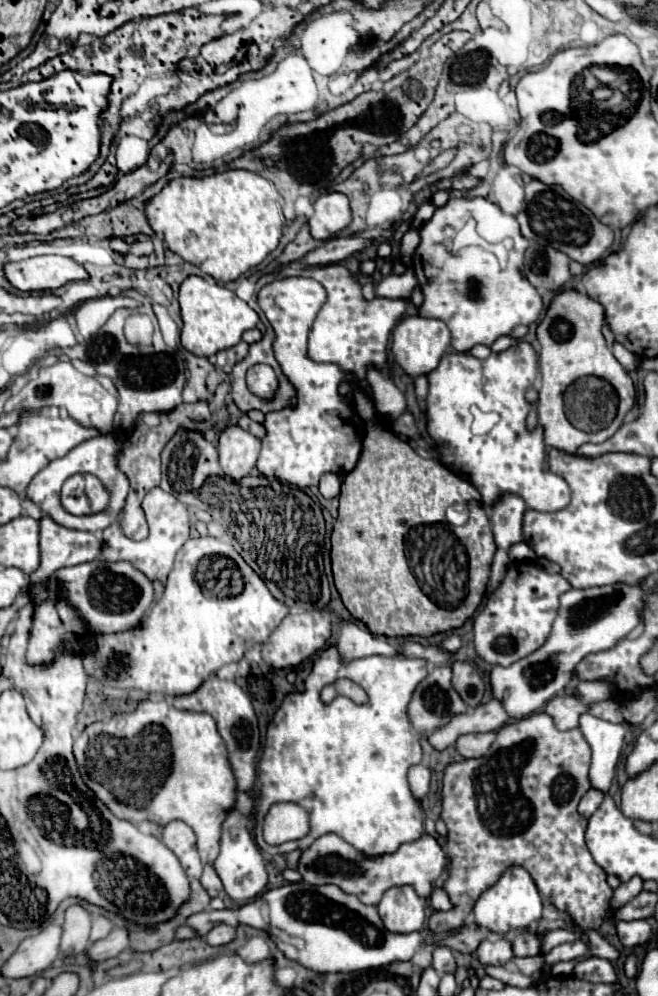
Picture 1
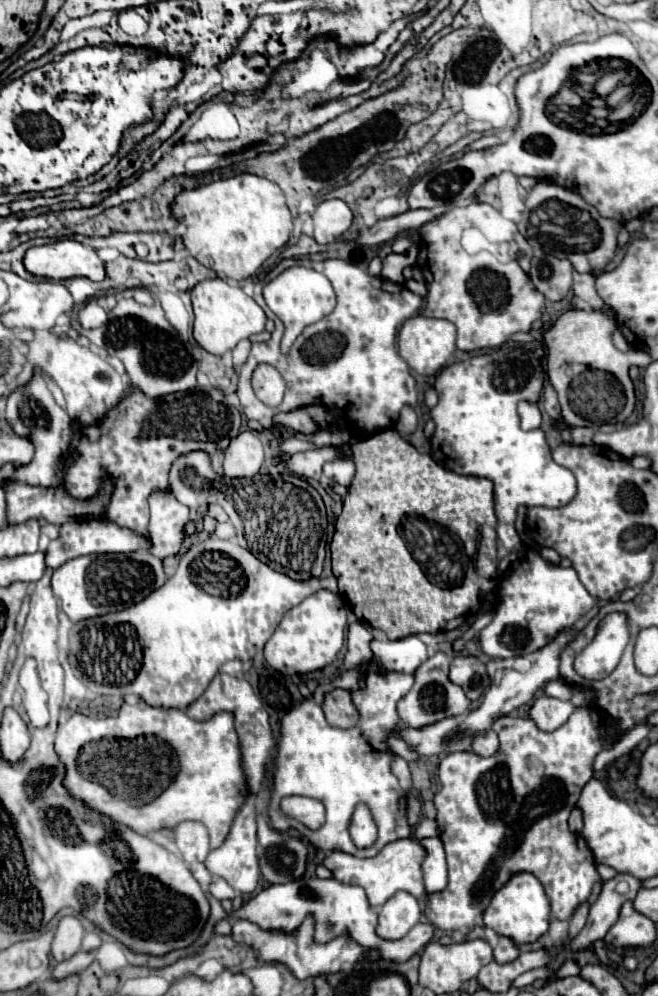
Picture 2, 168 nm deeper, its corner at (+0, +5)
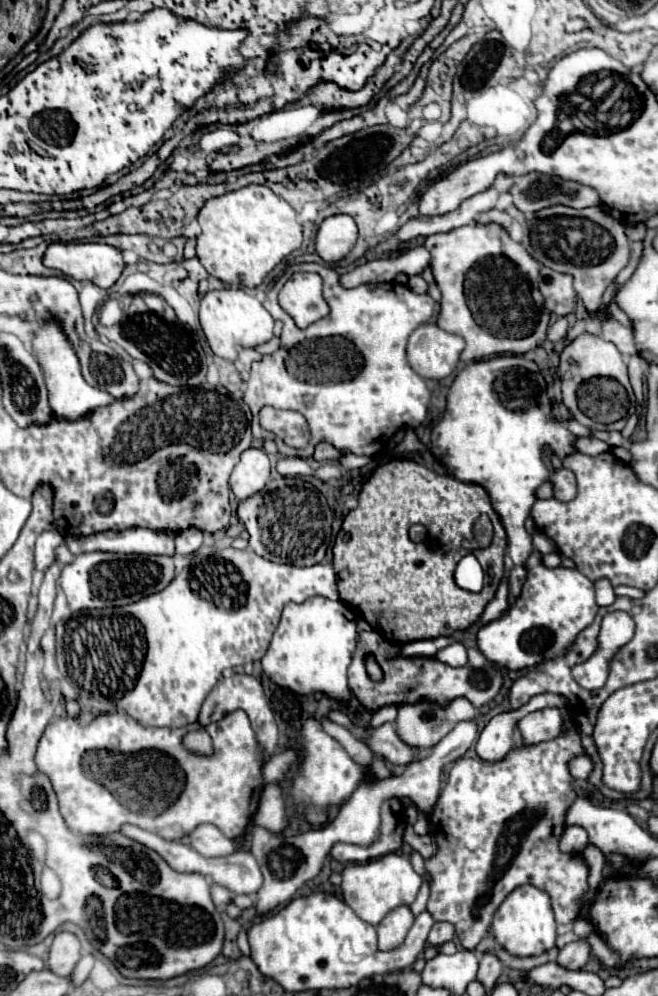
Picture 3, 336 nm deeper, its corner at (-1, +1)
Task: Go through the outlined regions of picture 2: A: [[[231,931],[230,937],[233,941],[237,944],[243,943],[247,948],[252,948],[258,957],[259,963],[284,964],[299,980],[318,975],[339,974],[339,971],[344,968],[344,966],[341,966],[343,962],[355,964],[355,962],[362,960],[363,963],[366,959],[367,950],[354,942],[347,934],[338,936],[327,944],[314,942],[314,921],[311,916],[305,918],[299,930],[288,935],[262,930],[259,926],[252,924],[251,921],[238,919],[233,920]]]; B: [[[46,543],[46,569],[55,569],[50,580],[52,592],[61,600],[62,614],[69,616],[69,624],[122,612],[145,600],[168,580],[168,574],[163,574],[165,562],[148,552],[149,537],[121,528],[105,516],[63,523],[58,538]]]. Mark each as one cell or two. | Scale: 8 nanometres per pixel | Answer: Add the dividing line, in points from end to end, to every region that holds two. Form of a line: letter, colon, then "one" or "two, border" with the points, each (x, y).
A: one
B: two, border (147, 549), (139, 548), (126, 552), (78, 555), (68, 559), (55, 569)

